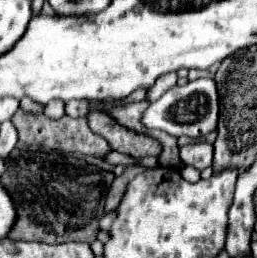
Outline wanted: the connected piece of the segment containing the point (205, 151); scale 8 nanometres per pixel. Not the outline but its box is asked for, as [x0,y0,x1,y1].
[180,143,214,171]

